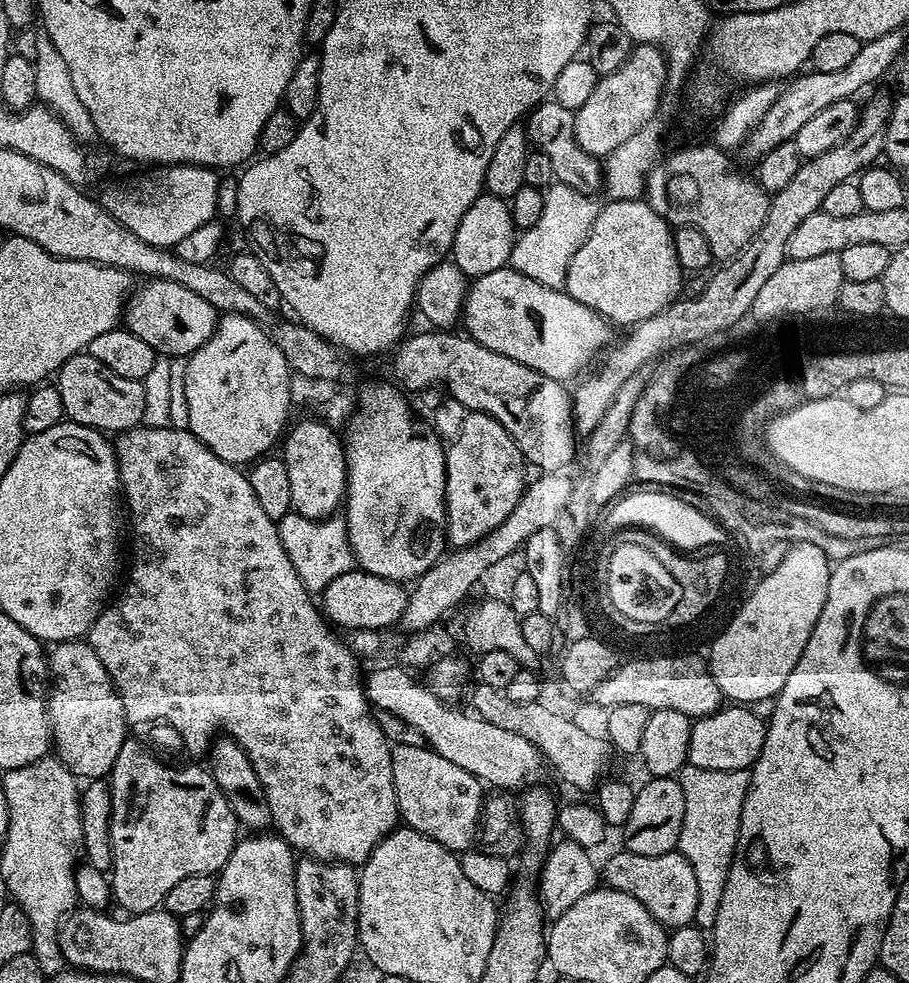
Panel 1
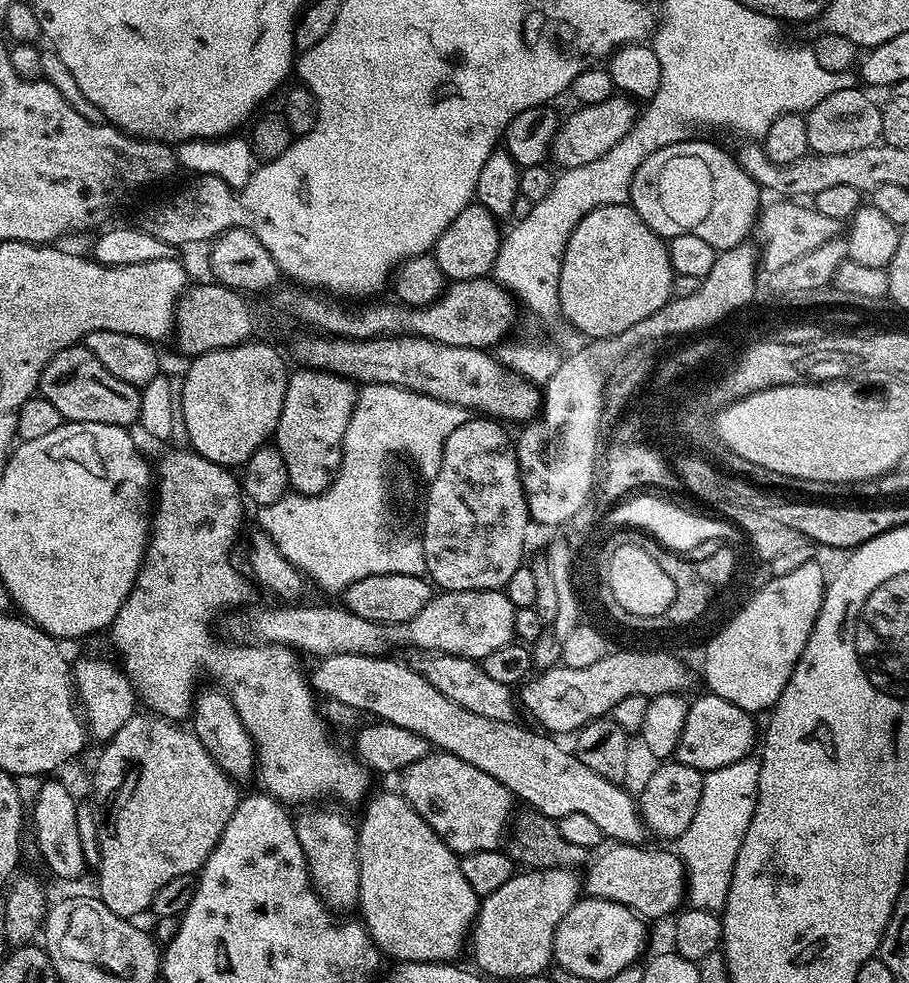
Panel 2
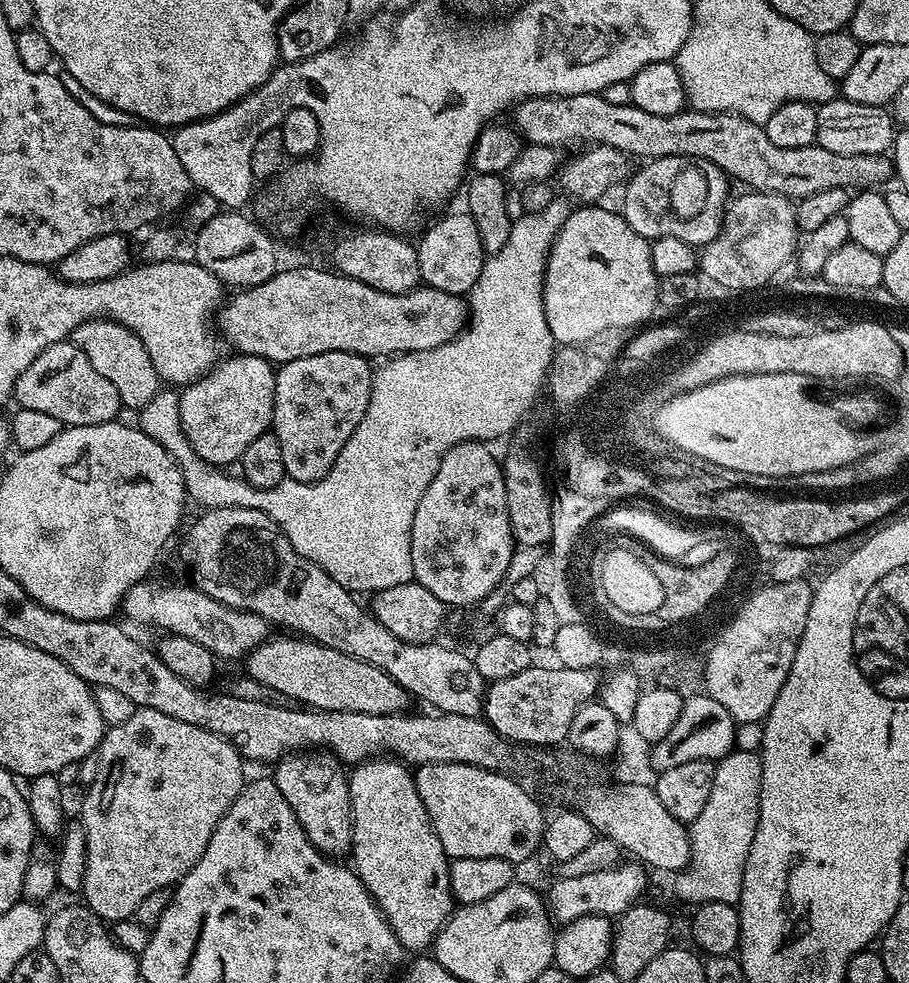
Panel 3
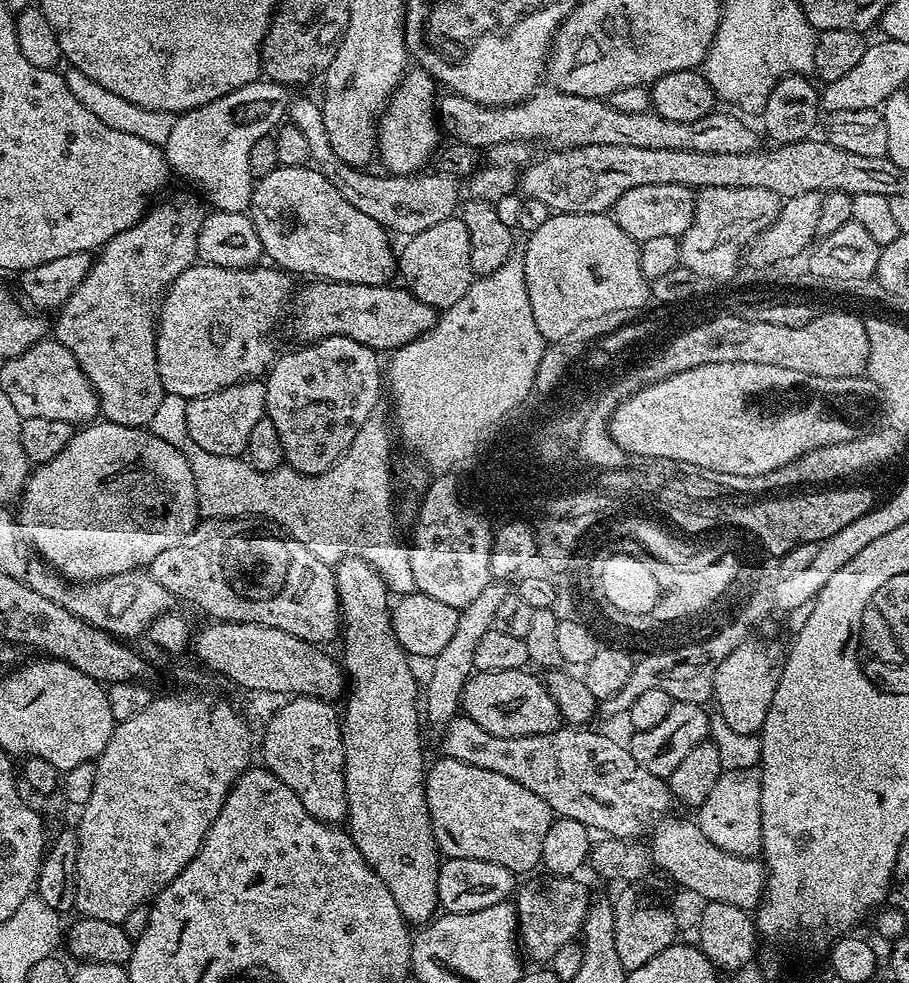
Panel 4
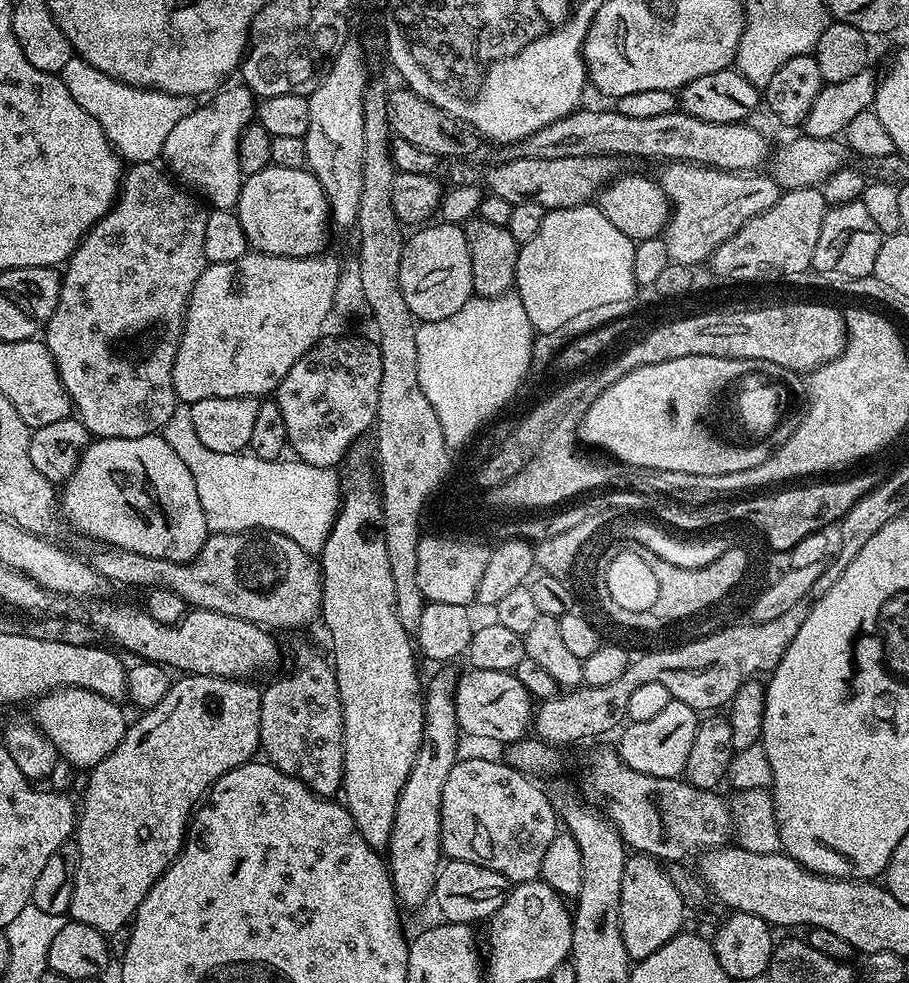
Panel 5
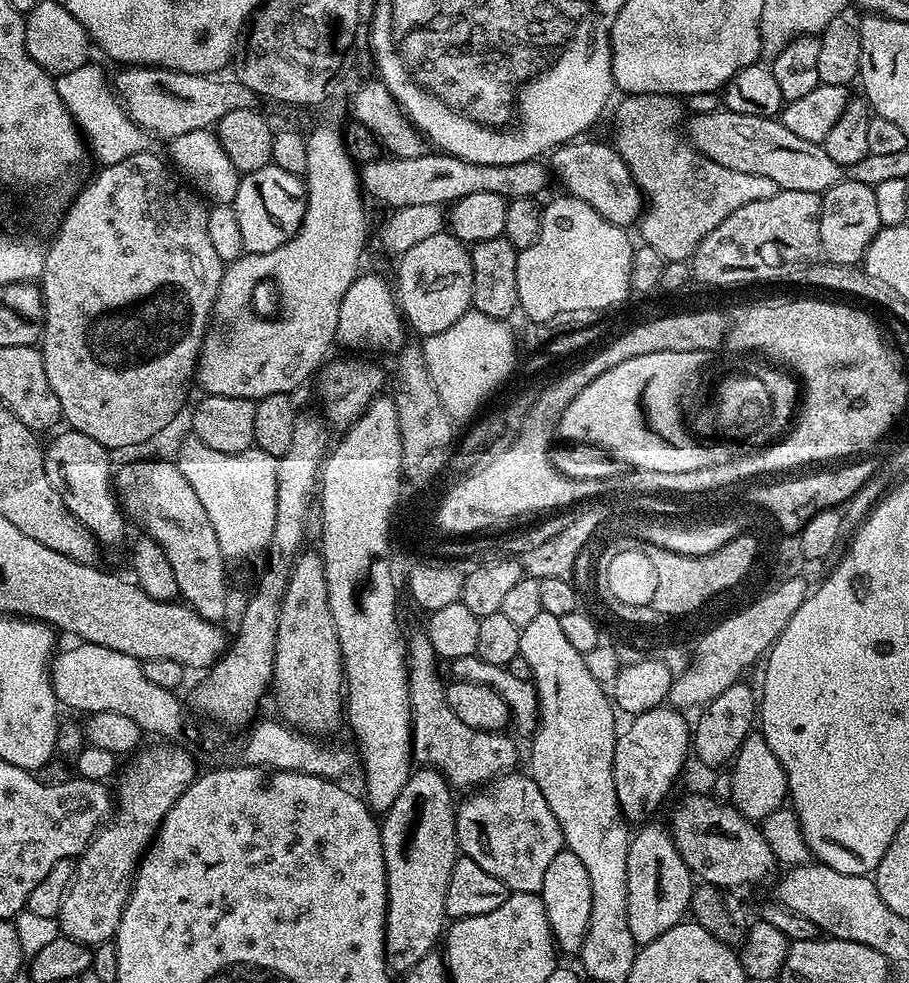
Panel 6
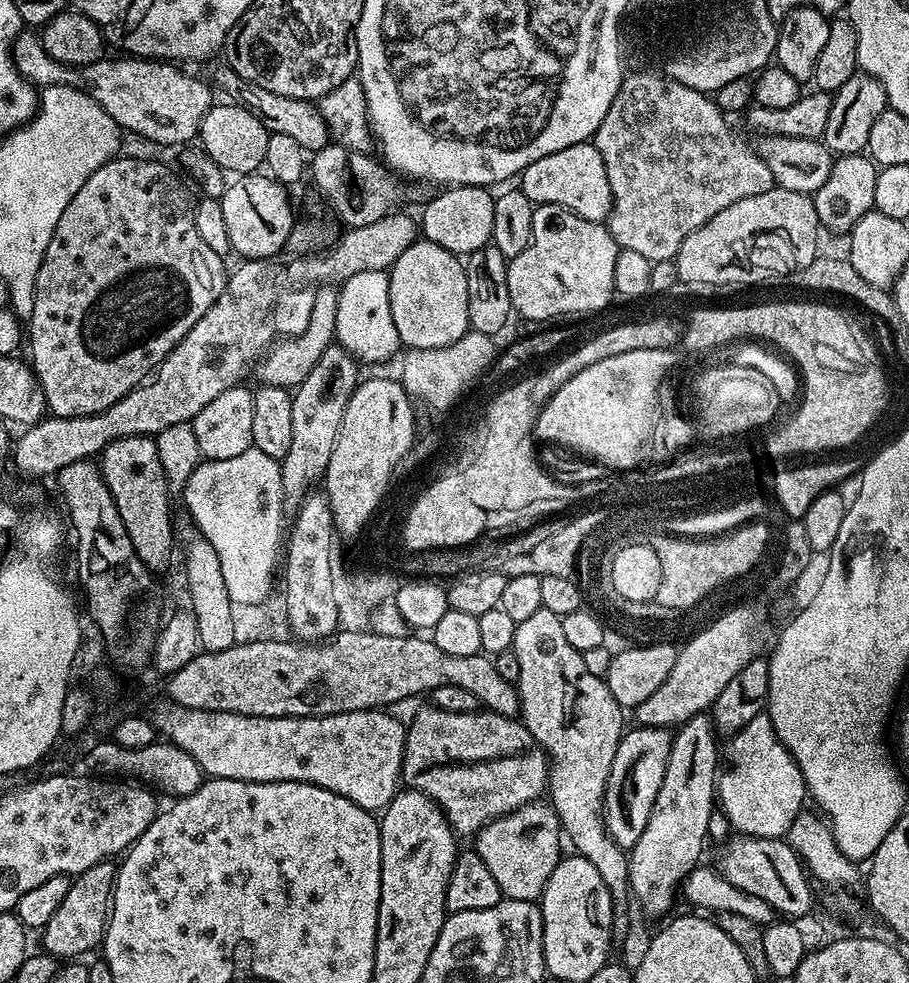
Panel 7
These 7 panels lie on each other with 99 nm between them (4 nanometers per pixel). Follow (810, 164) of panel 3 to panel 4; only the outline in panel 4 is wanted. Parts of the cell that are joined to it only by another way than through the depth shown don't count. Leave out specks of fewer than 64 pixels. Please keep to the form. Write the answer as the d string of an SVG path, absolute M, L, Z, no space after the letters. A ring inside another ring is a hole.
M537 91L515 104L489 106L465 96L444 94L438 100L438 124L452 135L453 141L487 150L500 142L541 140L556 148L581 148L591 144L646 146L646 150L702 150L710 154L746 154L757 151L756 132L744 120L717 110L698 122L670 122L651 110L626 114L614 110L607 99L575 96L569 92Z

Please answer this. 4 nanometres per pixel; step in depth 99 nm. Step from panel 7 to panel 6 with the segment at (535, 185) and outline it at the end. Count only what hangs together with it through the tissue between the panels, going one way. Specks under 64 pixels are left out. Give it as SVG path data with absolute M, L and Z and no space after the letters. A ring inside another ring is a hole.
M580 138L575 142L559 145L550 153L551 171L565 184L567 195L576 196L602 218L621 226L635 225L644 211L644 196L634 182L628 167L616 153L611 143L599 144L596 140Z

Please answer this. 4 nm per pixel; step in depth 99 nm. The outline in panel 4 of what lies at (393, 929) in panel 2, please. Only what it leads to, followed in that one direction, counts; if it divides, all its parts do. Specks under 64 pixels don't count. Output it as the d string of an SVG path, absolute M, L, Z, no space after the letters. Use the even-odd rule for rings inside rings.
M350 556L347 560L344 560L340 564L335 565L334 568L336 574L336 589L340 595L340 615L342 617L342 641L344 640L344 656L342 655L342 667L346 673L347 679L350 681L350 687L346 692L346 701L348 700L348 705L342 708L342 731L344 733L344 777L346 778L346 794L348 795L348 815L346 817L346 828L350 833L352 840L358 846L358 850L362 854L362 858L366 858L366 862L373 868L378 874L378 878L382 878L382 882L386 886L386 890L390 890L390 894L394 894L394 902L398 902L398 910L403 914L405 920L408 921L409 925L412 926L423 926L433 919L437 915L438 905L440 899L438 898L438 874L440 873L440 865L442 863L442 853L436 846L436 839L432 833L432 823L430 822L430 814L428 813L428 803L424 797L424 777L426 775L426 760L424 764L424 748L420 745L420 720L422 724L422 712L418 707L418 700L416 704L416 676L412 673L412 668L408 663L410 663L410 657L407 652L404 651L404 647L398 642L398 638L394 634L392 629L392 609L390 607L390 593L386 585L384 585L384 580L379 576L374 569L368 565L368 563L362 558L357 556Z

